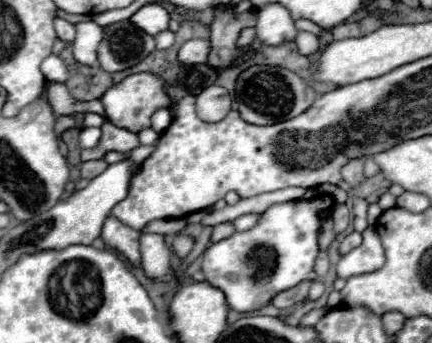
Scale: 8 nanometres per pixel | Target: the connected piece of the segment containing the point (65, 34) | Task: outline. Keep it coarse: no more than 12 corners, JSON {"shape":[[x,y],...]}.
{"shape":[[55,19],[57,37],[65,43],[75,39],[75,25]]}

